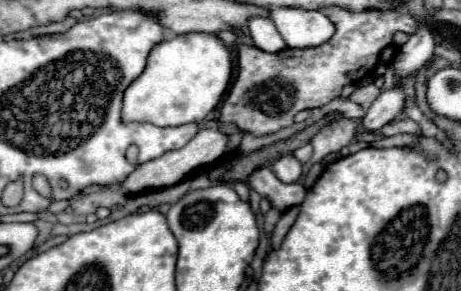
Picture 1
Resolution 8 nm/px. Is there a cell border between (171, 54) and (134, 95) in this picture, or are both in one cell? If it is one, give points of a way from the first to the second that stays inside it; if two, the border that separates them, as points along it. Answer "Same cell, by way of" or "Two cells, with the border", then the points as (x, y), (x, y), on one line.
Same cell, by way of (156, 76)

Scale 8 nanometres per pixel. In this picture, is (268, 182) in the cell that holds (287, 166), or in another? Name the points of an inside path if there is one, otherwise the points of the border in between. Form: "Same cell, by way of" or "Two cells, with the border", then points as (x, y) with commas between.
Two cells, with the border (271, 165), (273, 172), (275, 172), (277, 178), (279, 178), (281, 182), (284, 182), (285, 184), (294, 184), (301, 182)

